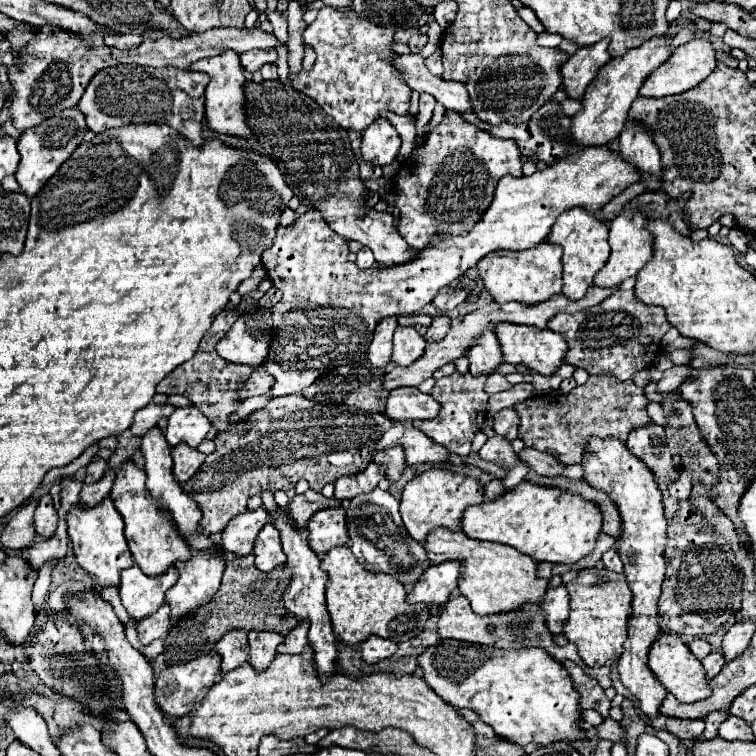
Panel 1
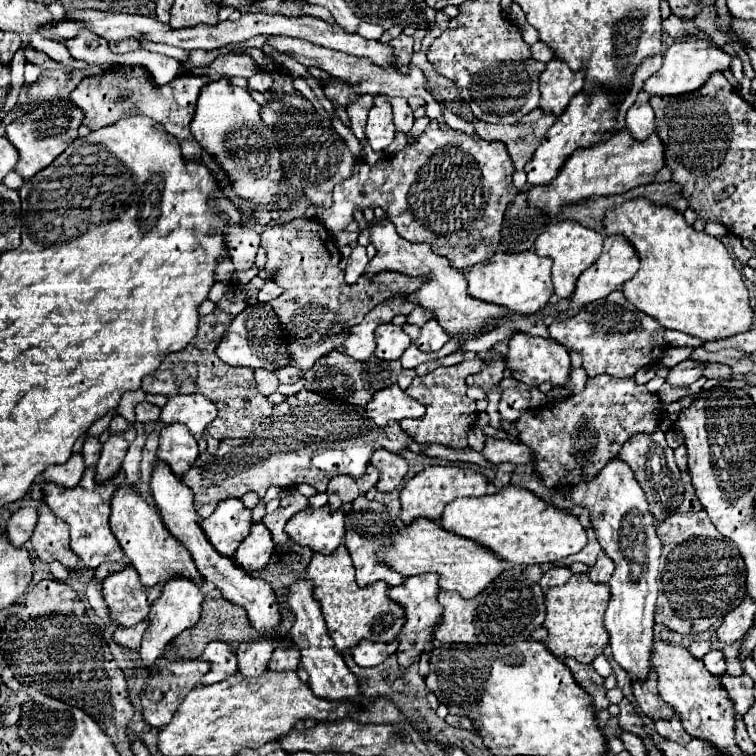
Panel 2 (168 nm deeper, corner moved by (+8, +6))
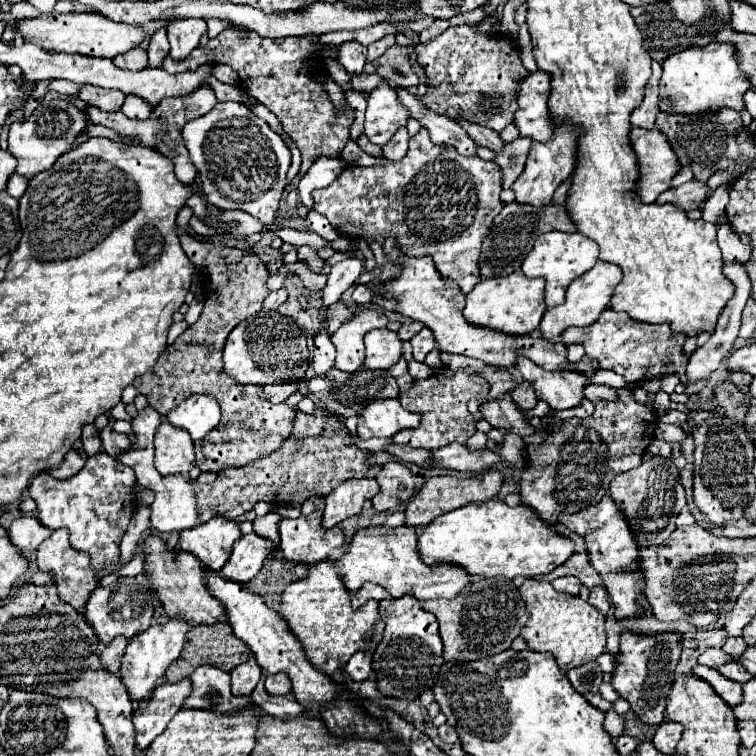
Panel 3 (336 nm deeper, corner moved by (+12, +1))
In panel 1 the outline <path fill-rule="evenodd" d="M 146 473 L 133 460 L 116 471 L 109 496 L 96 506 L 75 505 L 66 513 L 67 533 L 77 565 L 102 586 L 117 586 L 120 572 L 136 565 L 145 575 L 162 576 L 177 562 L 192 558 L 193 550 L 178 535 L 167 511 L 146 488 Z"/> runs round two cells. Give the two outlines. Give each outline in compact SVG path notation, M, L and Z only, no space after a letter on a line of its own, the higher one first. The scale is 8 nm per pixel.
M133 460L126 461L116 471L116 480L109 496L124 521L124 536L135 565L140 567L145 575L157 577L164 575L177 562L191 559L193 550L186 540L178 535L176 527L160 502L149 494L145 484L146 478L144 470L137 467Z
M110 496L96 506L75 505L65 515L67 533L77 565L85 569L102 586L117 586L120 572L135 564L124 536L124 521Z

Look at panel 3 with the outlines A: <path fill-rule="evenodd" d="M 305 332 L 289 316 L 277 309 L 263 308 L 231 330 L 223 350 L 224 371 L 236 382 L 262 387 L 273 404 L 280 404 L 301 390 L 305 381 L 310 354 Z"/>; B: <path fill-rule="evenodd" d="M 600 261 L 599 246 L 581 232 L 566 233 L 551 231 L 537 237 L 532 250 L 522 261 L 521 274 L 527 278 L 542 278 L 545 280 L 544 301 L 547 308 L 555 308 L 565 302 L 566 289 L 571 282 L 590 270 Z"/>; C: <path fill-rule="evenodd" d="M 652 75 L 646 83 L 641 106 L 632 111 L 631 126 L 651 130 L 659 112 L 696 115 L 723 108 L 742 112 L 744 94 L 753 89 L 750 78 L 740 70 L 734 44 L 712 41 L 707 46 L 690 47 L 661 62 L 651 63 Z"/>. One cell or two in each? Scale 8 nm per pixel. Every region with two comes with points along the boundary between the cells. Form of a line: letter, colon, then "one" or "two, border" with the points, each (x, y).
A: two, border (300, 384), (298, 382), (272, 383), (262, 387)
B: one
C: two, border (662, 63), (662, 71), (658, 83), (658, 106), (660, 111)

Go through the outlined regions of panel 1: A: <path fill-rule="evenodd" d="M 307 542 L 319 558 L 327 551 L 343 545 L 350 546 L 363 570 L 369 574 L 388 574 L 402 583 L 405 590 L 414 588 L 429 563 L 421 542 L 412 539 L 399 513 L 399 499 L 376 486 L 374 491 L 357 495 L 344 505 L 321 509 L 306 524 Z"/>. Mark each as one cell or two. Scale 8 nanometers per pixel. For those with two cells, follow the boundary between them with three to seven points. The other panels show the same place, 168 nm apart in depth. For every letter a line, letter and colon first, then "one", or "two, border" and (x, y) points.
A: two, border (345, 506), (346, 526), (349, 545)

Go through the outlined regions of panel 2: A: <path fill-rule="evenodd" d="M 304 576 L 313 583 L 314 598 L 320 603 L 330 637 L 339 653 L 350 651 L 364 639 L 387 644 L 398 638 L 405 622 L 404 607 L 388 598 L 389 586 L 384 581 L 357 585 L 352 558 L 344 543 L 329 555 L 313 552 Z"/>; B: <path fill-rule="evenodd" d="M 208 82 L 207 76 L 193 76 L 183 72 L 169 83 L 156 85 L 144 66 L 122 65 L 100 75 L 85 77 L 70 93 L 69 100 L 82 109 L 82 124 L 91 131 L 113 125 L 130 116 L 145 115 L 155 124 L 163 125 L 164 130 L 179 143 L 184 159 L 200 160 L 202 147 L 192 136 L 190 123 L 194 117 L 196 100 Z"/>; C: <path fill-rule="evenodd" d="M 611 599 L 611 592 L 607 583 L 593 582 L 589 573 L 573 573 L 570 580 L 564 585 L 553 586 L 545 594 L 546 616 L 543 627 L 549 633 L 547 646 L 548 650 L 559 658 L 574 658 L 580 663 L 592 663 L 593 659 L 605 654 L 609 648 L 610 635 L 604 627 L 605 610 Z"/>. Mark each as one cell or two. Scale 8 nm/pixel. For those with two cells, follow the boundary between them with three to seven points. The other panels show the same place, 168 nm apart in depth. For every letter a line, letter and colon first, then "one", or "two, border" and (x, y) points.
A: one
B: one
C: one

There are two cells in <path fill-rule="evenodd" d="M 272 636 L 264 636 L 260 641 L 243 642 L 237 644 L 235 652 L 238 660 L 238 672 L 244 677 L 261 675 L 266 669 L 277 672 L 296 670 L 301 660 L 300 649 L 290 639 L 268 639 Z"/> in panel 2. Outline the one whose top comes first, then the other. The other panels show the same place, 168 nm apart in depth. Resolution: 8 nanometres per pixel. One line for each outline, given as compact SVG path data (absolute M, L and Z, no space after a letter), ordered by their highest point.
M264 636L260 641L243 642L237 644L235 652L238 660L238 672L244 677L261 675L268 669L268 664L274 649L278 645L278 639L268 639L272 636Z
M278 639L278 645L274 649L268 669L277 672L296 670L301 660L300 649L290 639Z

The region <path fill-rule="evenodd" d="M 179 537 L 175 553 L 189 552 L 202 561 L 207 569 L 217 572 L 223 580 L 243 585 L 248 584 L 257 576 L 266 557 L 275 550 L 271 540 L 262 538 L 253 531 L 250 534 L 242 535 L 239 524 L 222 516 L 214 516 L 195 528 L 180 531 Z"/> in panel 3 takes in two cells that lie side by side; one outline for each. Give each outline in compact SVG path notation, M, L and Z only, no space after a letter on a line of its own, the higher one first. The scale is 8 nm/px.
M214 516L195 528L180 531L175 553L189 552L202 561L207 569L218 573L228 562L233 544L241 536L239 524L222 516Z
M250 532L233 544L228 562L217 573L223 580L246 585L261 571L264 561L275 548L273 542Z

